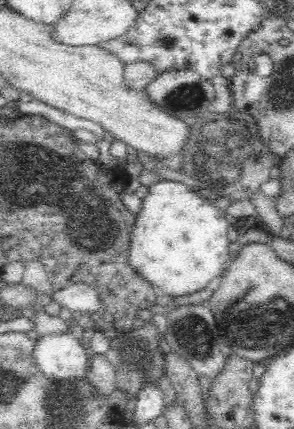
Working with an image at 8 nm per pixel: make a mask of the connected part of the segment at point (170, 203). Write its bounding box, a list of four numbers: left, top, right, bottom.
[128,179,234,297]

